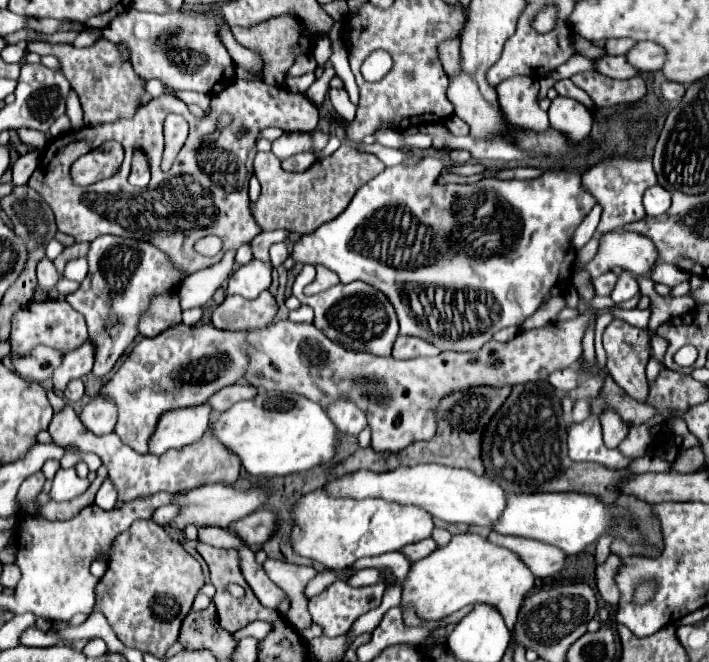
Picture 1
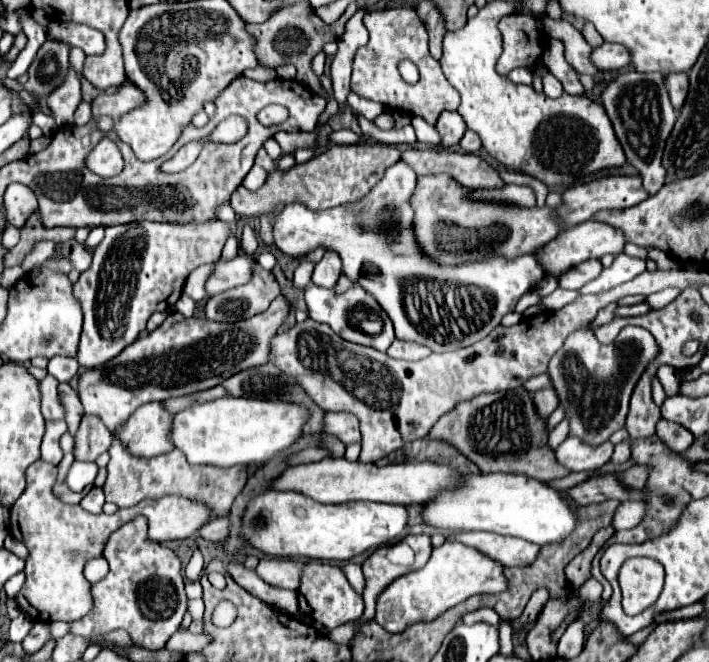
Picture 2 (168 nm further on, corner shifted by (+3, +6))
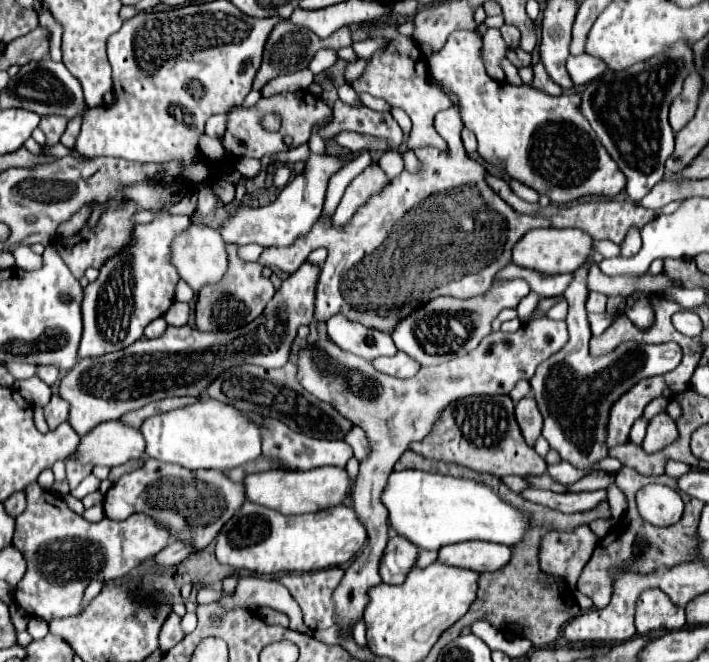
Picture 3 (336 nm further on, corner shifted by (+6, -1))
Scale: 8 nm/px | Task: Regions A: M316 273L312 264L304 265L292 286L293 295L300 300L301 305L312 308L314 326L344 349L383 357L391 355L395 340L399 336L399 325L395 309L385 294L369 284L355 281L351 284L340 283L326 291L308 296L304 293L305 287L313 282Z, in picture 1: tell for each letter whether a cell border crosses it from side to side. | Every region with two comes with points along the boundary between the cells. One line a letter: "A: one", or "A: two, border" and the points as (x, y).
A: one

